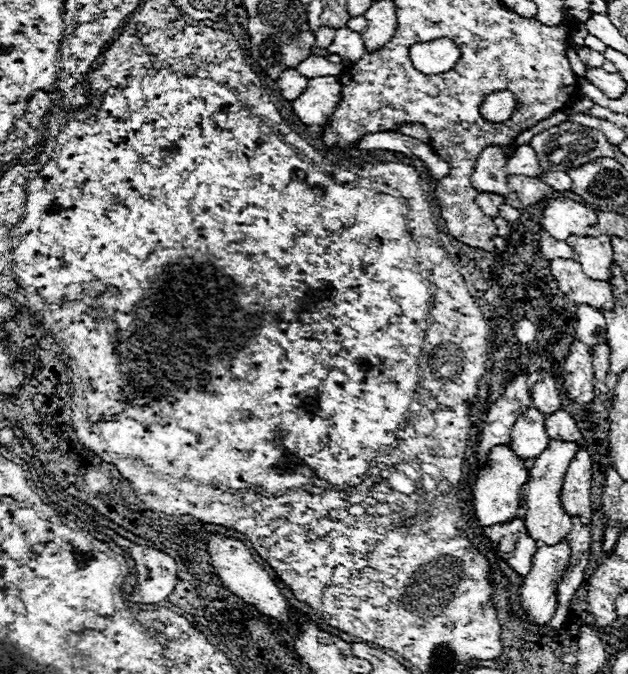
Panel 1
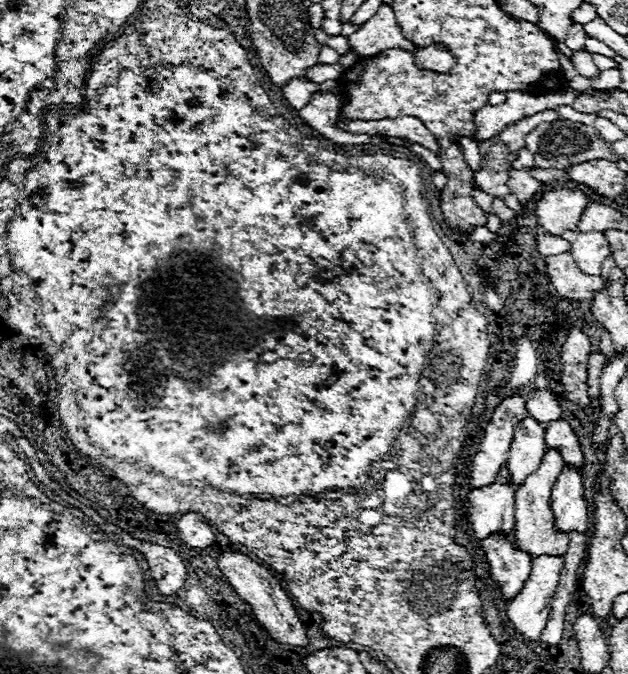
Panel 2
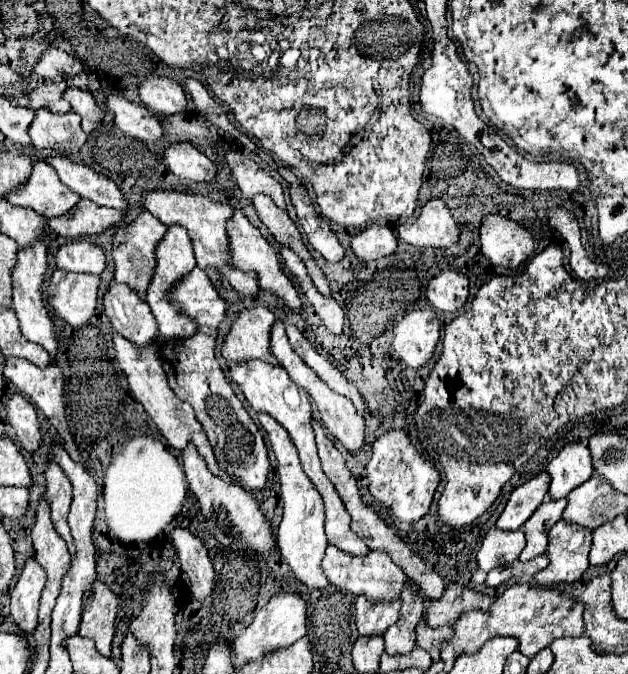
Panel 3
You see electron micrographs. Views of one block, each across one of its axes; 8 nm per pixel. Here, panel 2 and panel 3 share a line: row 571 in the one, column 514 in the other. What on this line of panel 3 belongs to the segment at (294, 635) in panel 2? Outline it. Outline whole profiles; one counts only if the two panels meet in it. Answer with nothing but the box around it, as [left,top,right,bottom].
[480,214,534,268]

